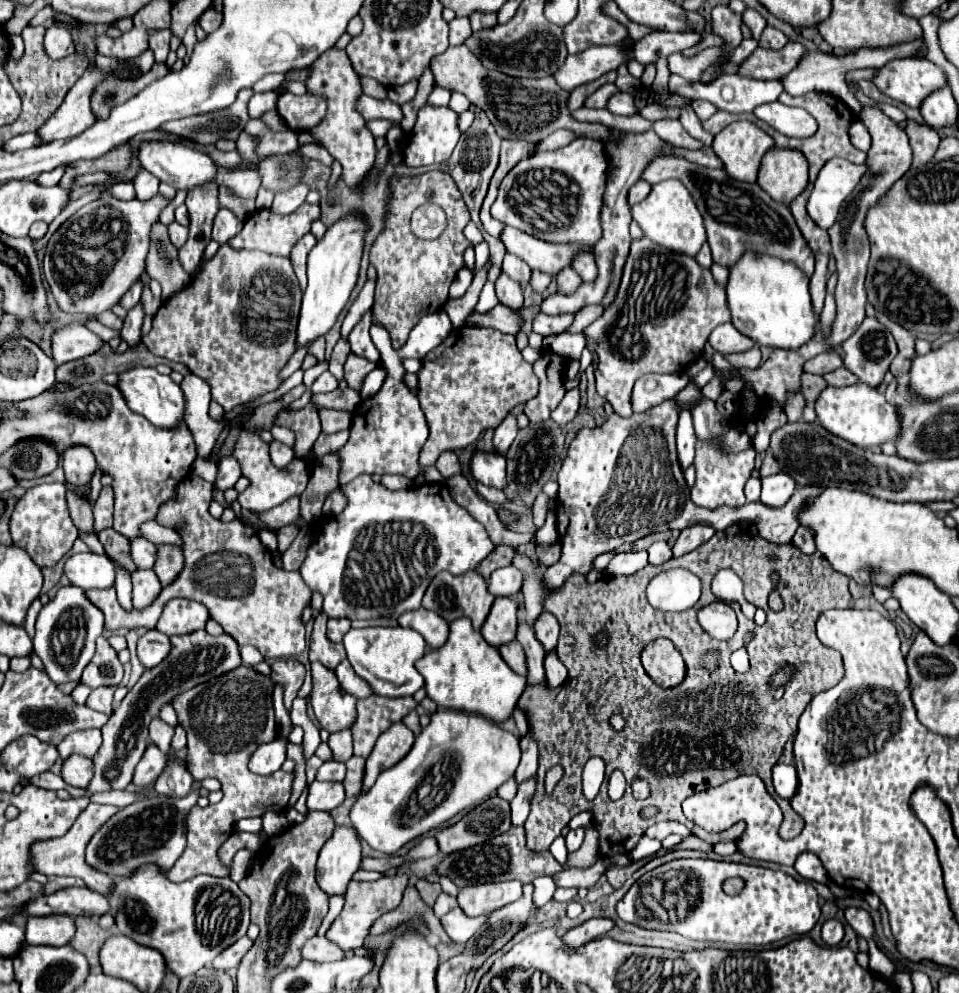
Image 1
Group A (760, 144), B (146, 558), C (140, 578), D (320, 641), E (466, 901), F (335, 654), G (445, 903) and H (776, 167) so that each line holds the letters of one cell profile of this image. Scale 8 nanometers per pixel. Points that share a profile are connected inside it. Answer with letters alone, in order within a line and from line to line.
A
B
C
D F
E
G
H

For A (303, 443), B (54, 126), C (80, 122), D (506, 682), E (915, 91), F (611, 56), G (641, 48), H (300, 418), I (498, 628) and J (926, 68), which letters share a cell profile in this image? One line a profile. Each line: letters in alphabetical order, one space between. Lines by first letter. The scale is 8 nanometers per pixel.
A H
B C
D
E J
F
G
I

